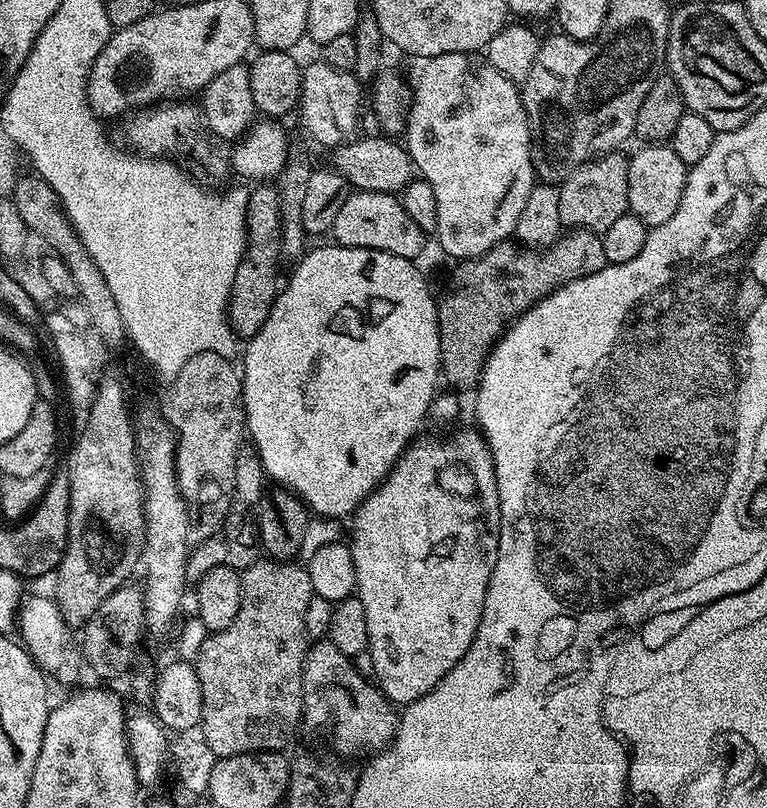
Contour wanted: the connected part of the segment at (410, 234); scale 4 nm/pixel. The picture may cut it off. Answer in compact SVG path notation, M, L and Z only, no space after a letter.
M349 191L346 202L342 202L342 210L338 210L338 218L332 223L331 239L343 248L369 248L382 250L390 254L398 254L410 261L424 248L426 233L420 229L418 222L402 210L399 199L391 192Z

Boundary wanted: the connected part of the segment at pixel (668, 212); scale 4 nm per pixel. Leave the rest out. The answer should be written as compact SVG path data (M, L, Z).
M648 142L636 153L631 153L628 162L628 212L642 218L649 229L670 222L674 214L678 214L678 202L682 202L682 194L686 190L689 165L674 154L671 146L664 142Z

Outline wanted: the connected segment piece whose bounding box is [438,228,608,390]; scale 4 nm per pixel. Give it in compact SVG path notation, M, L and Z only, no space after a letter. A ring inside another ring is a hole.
M573 228L563 234L565 236L558 237L552 245L549 243L541 256L535 247L505 242L473 260L462 260L455 265L452 281L444 297L441 295L438 300L440 371L443 379L453 384L453 389L471 389L479 381L492 345L516 317L563 284L586 278L608 263L597 233L587 228Z

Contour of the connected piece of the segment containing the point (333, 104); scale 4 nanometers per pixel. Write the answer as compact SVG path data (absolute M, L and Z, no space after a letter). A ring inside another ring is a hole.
M317 62L303 69L302 86L300 87L300 102L298 117L304 123L304 128L320 144L325 144L328 150L335 150L341 144L347 144L353 139L356 123L360 120L360 91L362 85L352 72L343 72L334 66Z

